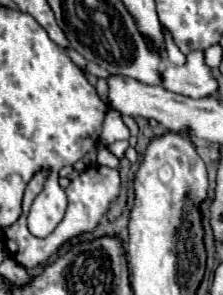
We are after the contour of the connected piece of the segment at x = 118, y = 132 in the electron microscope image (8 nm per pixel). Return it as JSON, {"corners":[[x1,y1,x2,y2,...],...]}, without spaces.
{"corners":[[108,111,106,121,104,121,104,131,102,131,102,143,110,145,118,139,128,139,128,127,122,123,122,115,116,115,116,111]]}

